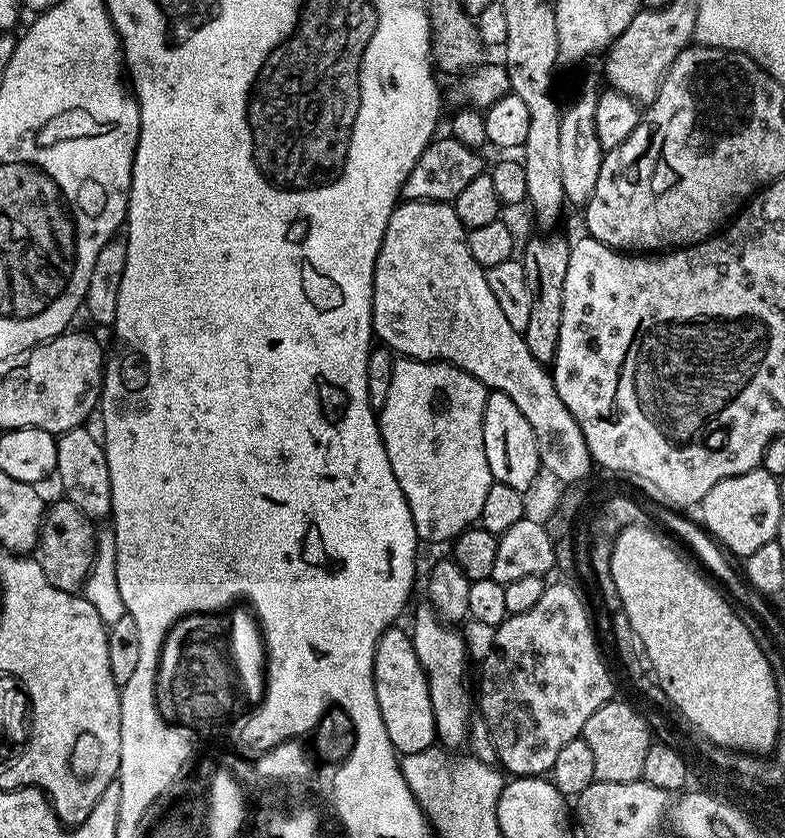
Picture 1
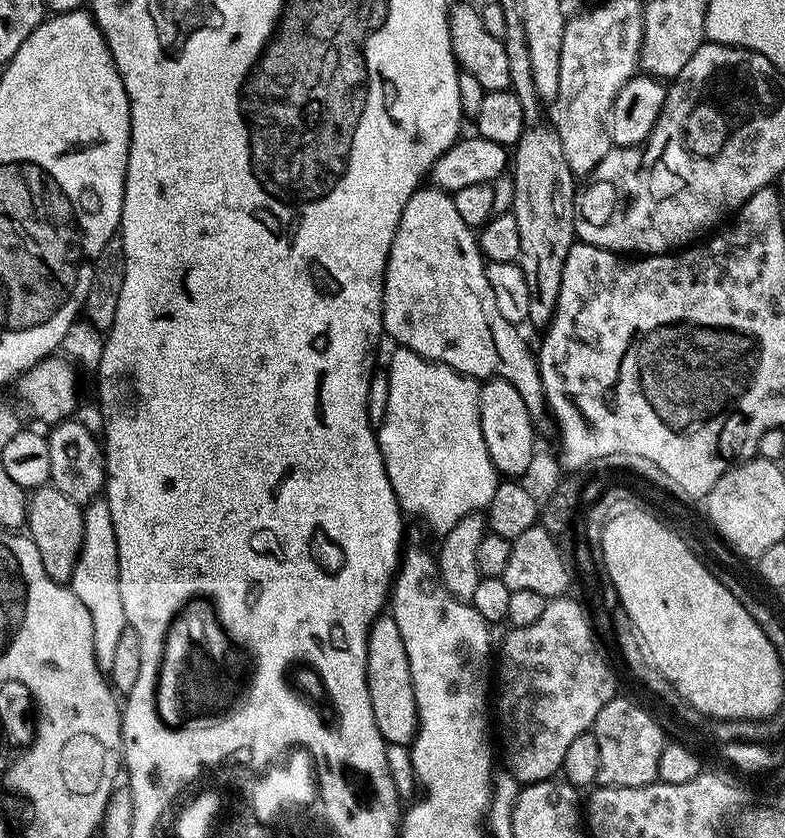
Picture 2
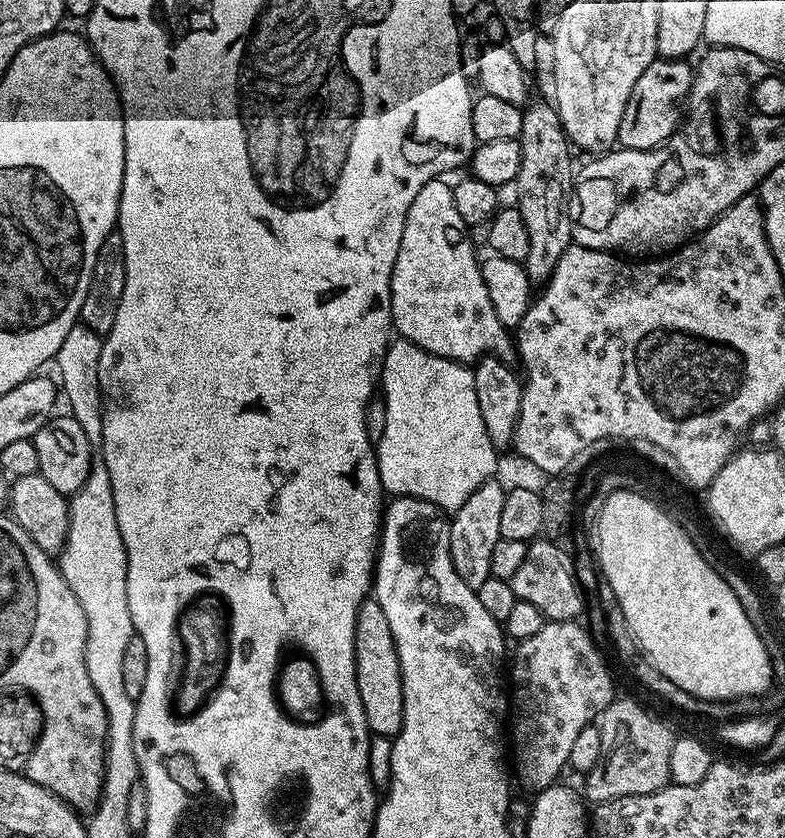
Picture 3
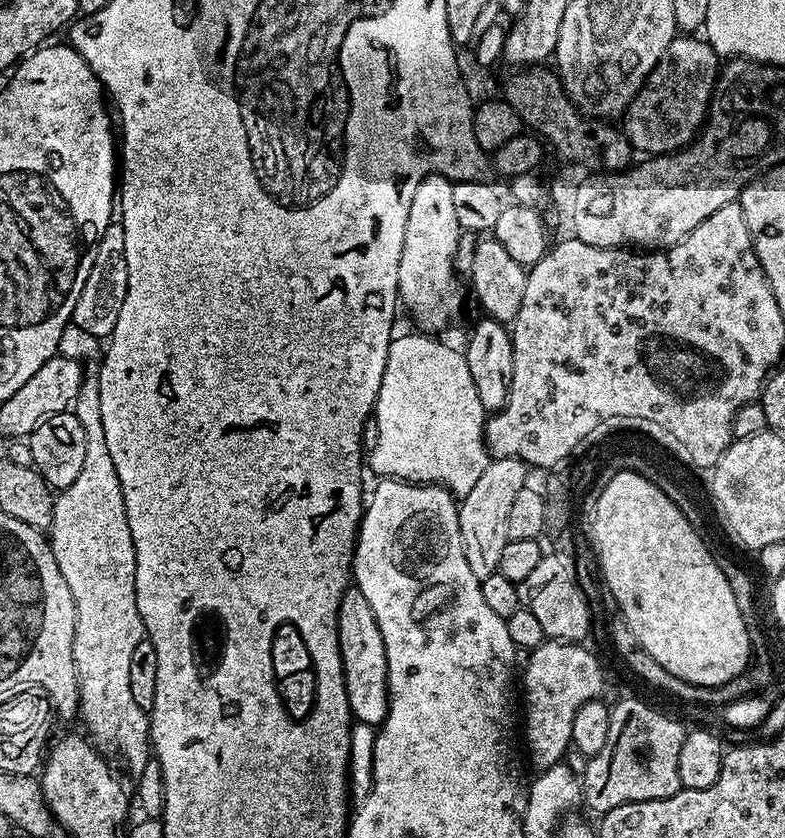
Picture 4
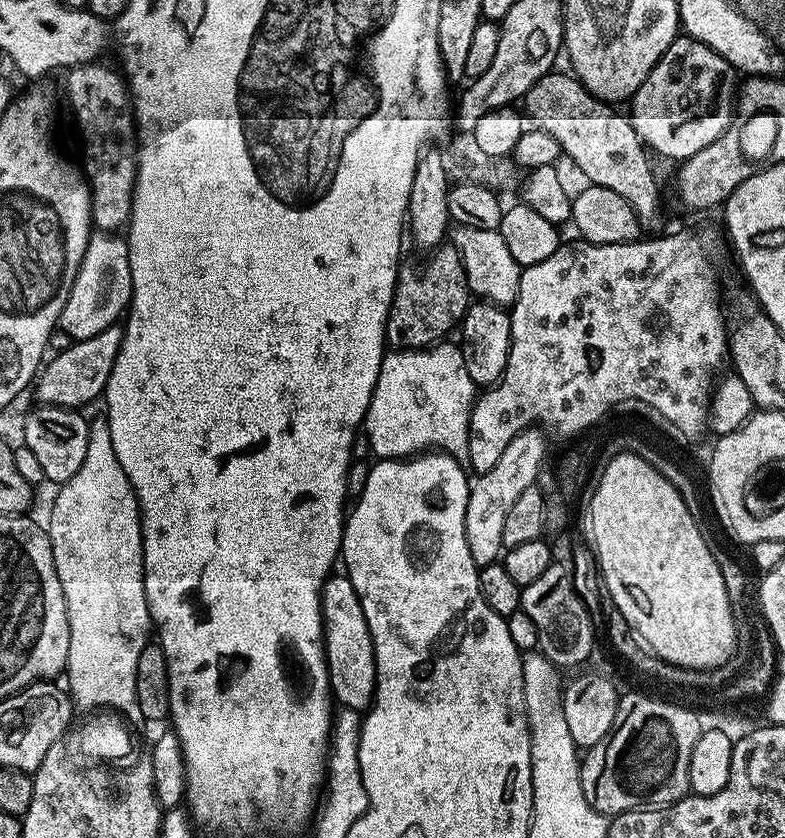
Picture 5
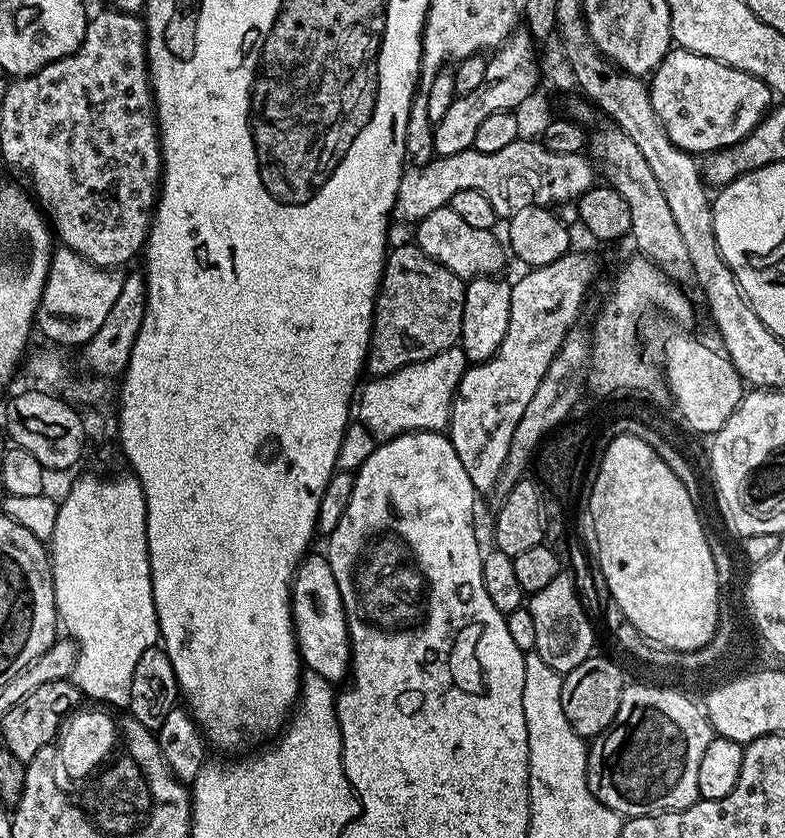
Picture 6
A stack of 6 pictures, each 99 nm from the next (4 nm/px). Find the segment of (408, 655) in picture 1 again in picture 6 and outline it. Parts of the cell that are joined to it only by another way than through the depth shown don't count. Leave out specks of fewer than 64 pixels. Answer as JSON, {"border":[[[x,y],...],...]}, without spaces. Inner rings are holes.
{"border":[[[305,555],[296,566],[292,589],[292,626],[296,630],[296,647],[300,649],[303,667],[314,674],[322,674],[333,686],[347,681],[352,666],[352,643],[348,637],[348,619],[330,570],[327,555]]]}

